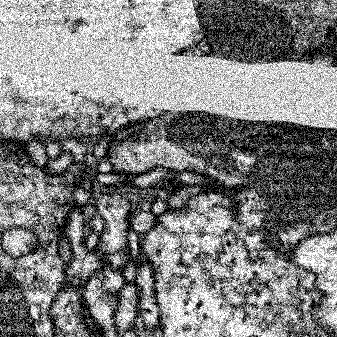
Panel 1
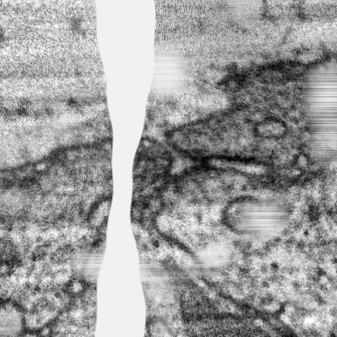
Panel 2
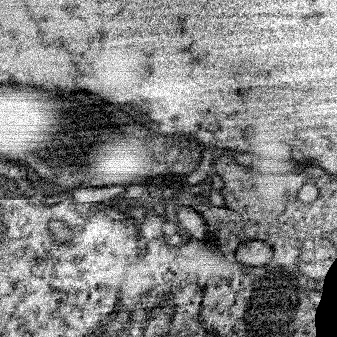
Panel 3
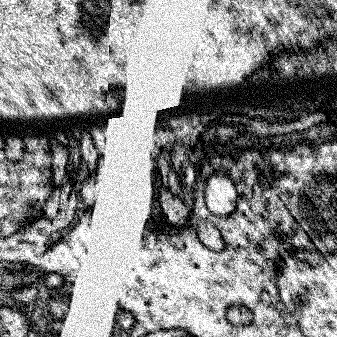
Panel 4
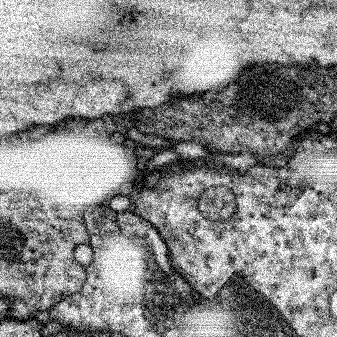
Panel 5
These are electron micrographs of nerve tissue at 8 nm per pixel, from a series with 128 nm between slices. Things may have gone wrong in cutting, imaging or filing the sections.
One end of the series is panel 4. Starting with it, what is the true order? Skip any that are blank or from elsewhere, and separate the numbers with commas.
4, 1, 3, 5, 2

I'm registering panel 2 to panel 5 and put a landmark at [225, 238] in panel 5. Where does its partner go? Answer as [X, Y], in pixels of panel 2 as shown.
[261, 246]

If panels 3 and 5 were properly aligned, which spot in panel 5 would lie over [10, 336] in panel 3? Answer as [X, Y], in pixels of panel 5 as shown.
[296, 279]

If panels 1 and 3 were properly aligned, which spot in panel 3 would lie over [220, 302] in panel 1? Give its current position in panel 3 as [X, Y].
[56, 311]

